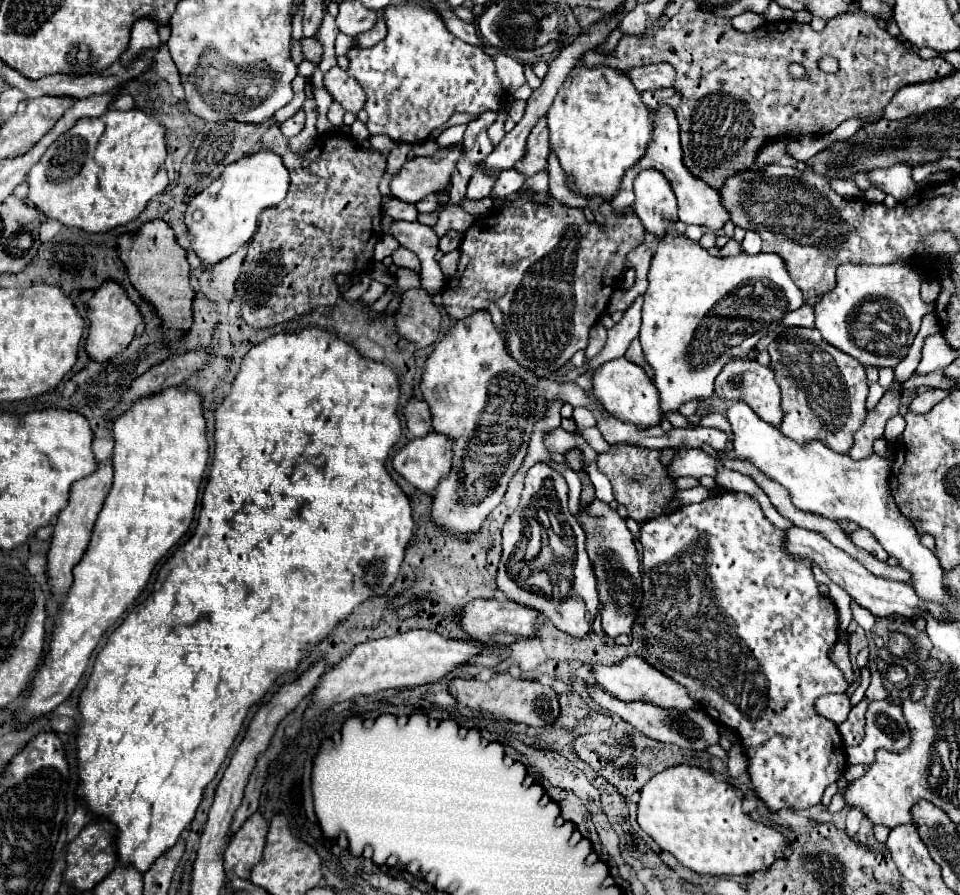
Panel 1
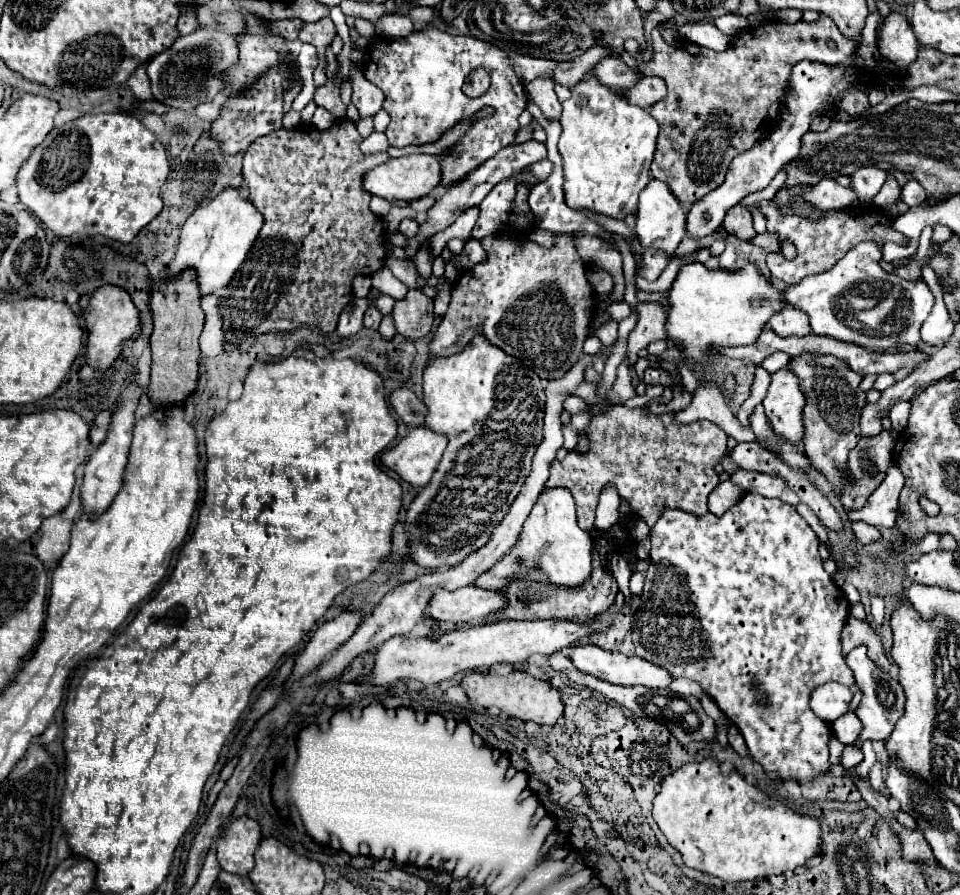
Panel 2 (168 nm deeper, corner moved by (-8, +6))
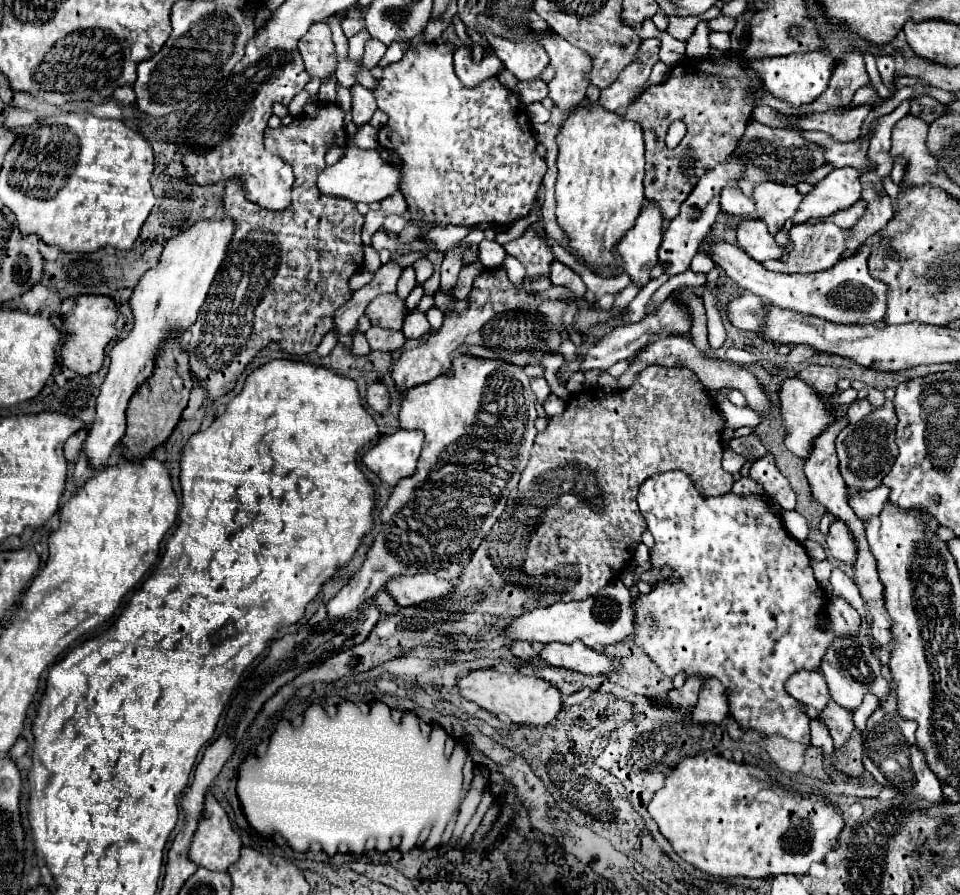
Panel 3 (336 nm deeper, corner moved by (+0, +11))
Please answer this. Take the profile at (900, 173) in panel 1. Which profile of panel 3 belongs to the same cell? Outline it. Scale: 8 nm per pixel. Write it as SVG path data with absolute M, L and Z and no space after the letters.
M846 166L832 170L824 180L814 184L812 192L804 196L796 214L792 216L792 224L806 224L816 218L832 216L840 210L850 208L860 200L862 170Z

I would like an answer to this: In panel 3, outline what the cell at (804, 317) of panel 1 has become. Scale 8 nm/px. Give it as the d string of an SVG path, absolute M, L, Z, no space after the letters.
M744 292L736 296L726 306L728 320L738 330L754 330L758 328L758 316L762 316L762 300L752 292Z

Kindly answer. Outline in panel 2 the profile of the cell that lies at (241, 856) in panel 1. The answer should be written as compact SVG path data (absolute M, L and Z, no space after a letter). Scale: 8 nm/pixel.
M240 817L230 823L226 835L218 843L218 861L224 871L248 875L254 867L254 851L262 839L260 823L250 817Z

